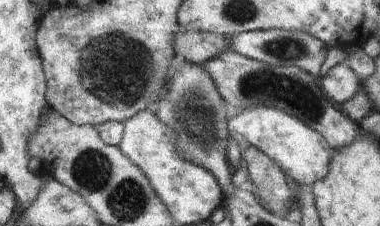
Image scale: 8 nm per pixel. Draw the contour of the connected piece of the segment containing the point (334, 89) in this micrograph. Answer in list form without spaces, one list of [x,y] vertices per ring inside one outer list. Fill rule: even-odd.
[[[344,64],[331,67],[323,79],[318,80],[320,88],[336,106],[347,103],[353,99],[355,93],[360,89],[361,81],[355,73]]]

